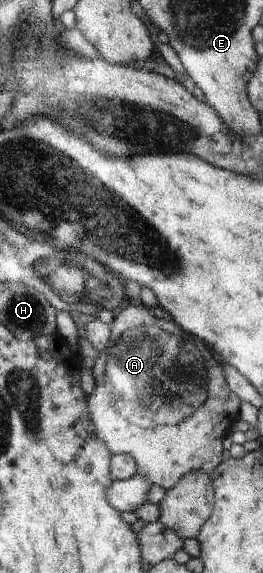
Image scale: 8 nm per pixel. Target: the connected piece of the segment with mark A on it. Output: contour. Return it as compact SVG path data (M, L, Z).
M127 301L115 314L107 346L91 363L90 371L94 375L95 388L86 397L88 421L95 437L106 446L111 455L130 456L136 462L138 475L149 484L157 484L165 490L172 489L190 472L202 471L207 475L215 472L223 462L223 440L233 432L234 425L239 420L241 405L240 398L228 387L223 362L219 357L215 357L203 341L181 331L171 319L157 319L152 316L149 308Z

